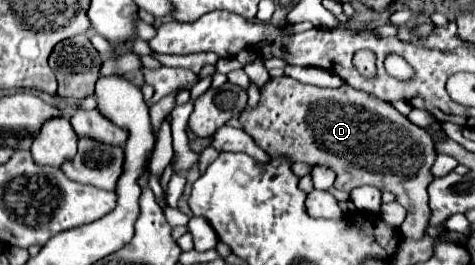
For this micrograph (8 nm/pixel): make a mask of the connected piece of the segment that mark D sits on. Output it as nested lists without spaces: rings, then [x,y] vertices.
[[[281,76],[281,78],[271,78],[261,86],[261,100],[257,108],[243,110],[239,122],[243,130],[255,140],[255,144],[263,148],[271,158],[281,156],[311,166],[331,166],[333,172],[337,174],[337,190],[349,192],[357,186],[371,184],[381,192],[395,194],[395,200],[403,208],[407,208],[407,218],[401,224],[403,236],[415,240],[423,238],[429,220],[427,186],[433,182],[429,168],[437,154],[429,134],[423,128],[409,122],[389,102],[383,102],[373,94],[363,94],[361,90],[353,90],[347,84],[343,84],[341,88],[321,88],[321,86],[303,84],[289,76]]]

